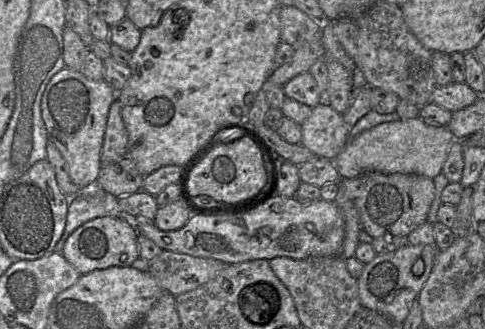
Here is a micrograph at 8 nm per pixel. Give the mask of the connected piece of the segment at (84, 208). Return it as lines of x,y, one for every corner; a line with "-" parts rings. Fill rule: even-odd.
99,185
96,186
96,192
87,197
70,198
65,230
54,247
54,253
63,255
67,238
84,223
108,215
105,207
105,193
107,192

